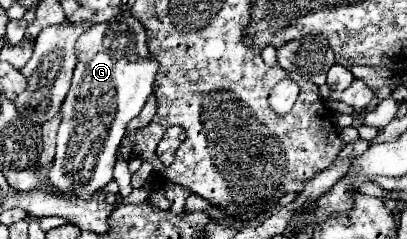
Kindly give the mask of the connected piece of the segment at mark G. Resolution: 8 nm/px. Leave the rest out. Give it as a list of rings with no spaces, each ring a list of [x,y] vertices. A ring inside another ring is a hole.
[[[116,16],[104,24],[94,24],[76,42],[78,64],[66,100],[62,102],[62,122],[56,138],[56,158],[48,172],[48,184],[52,192],[72,194],[76,198],[88,198],[90,192],[102,190],[112,180],[112,168],[116,162],[118,144],[126,132],[126,124],[142,110],[144,102],[152,94],[156,62],[148,58],[144,26],[132,16]]]

